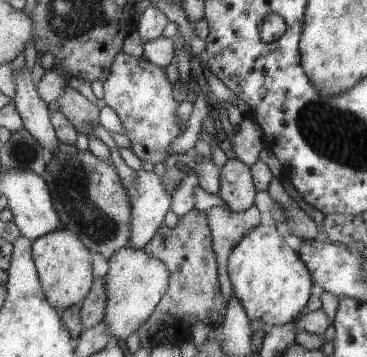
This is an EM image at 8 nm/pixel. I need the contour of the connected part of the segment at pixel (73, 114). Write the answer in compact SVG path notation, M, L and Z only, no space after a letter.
M69 86L64 89L64 95L58 99L58 105L60 105L59 111L74 125L78 134L85 135L88 139L95 137L94 125L98 124L100 115L98 105Z

